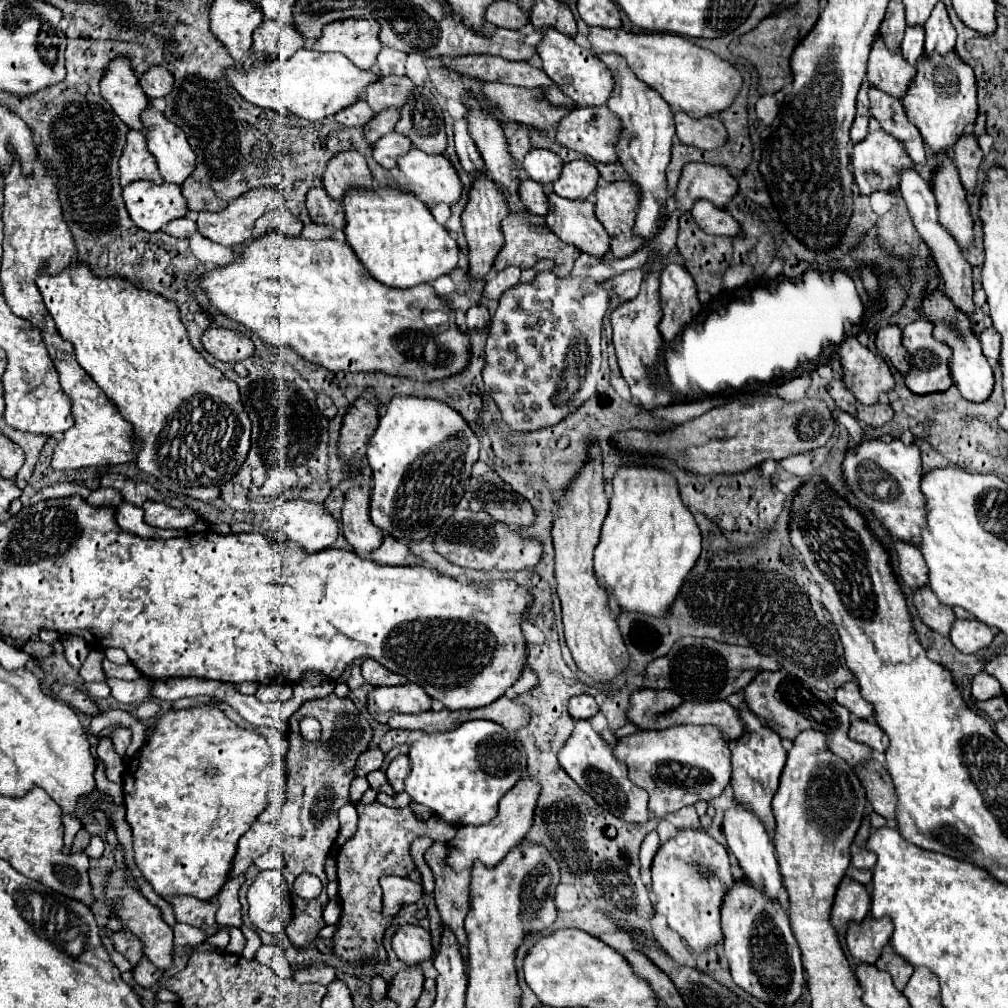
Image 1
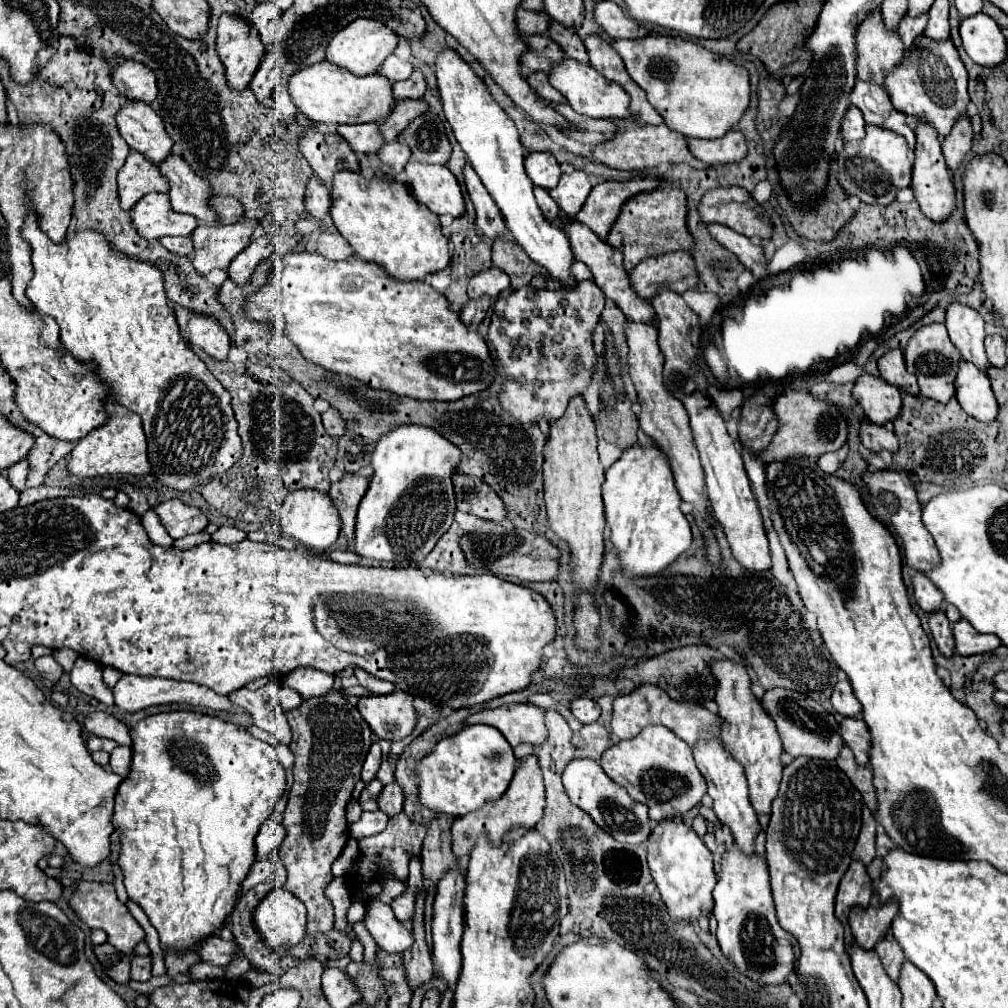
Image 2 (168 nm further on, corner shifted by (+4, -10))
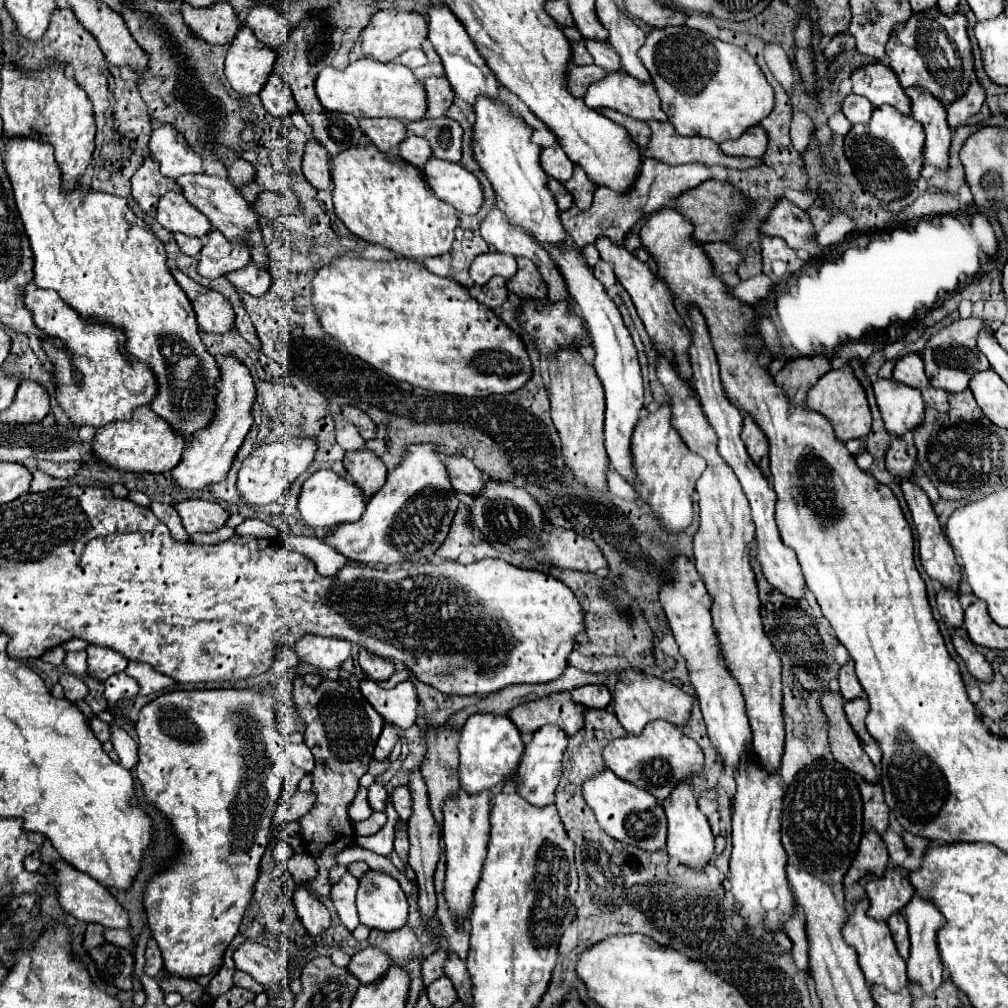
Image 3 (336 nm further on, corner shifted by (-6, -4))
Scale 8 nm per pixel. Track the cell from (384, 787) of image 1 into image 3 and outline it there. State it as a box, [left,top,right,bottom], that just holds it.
[368,784,388,812]

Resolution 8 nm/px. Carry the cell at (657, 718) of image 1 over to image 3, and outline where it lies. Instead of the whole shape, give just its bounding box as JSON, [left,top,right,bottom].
[612,668,692,736]

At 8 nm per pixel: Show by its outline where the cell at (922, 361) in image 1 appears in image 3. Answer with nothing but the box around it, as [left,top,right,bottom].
[924,318,992,392]

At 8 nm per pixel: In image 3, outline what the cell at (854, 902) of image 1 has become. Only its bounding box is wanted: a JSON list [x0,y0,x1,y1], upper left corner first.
[844,830,888,886]

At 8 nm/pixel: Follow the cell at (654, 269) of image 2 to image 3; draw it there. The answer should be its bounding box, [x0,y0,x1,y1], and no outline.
[702,242,744,274]

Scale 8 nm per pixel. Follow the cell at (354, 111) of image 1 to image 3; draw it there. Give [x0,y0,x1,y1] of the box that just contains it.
[360,118,408,152]

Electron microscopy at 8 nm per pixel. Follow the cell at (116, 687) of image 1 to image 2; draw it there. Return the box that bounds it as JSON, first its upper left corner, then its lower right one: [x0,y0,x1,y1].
[70,658,114,706]

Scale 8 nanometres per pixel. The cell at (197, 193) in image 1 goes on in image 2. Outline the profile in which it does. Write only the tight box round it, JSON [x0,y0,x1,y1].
[208,196,242,224]

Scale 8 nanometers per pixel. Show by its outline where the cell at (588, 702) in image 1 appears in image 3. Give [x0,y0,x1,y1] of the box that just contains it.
[572,684,612,710]

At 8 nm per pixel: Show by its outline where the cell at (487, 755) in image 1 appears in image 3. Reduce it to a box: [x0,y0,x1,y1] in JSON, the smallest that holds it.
[460,714,524,792]

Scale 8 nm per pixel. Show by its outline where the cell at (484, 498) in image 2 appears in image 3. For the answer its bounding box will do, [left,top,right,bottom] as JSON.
[444,456,484,496]

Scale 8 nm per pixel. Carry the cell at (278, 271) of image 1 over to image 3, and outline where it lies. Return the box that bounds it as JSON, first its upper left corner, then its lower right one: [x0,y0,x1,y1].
[312,258,532,396]

